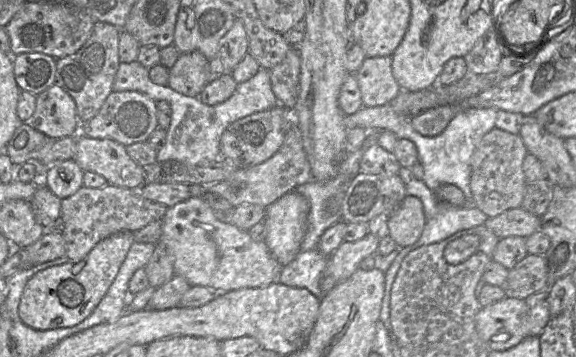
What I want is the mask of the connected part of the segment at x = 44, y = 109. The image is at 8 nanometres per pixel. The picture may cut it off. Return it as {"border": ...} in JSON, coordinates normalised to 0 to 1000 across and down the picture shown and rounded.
{"border":[[[99,235],[64,266],[61,311],[45,342],[90,389],[139,375],[130,283]]]}

